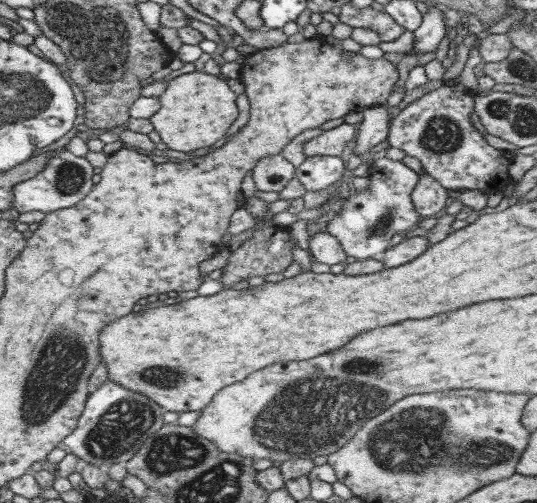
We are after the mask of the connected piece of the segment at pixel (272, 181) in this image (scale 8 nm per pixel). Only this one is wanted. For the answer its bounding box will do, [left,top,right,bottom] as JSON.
[252,153,295,193]

